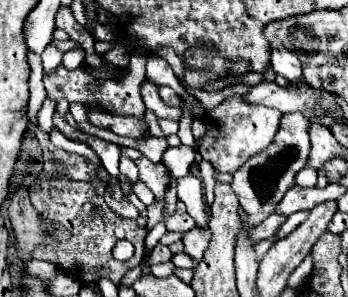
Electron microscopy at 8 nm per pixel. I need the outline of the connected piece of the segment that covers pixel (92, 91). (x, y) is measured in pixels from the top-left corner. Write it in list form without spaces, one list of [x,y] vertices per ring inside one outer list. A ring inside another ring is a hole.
[[[134,49],[130,54],[130,63],[121,80],[106,80],[106,78],[94,78],[86,68],[68,70],[64,66],[58,66],[52,74],[44,76],[44,86],[50,100],[66,98],[70,104],[80,102],[86,108],[100,108],[102,112],[114,114],[114,116],[132,116],[138,120],[144,120],[144,102],[140,100],[140,84],[146,78],[146,62],[149,57],[147,50]]]

